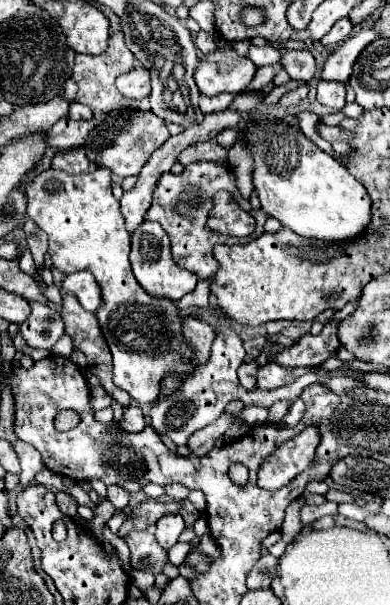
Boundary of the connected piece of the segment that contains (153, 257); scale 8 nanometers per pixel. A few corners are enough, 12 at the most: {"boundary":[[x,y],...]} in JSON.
{"boundary":[[153,222],[133,234],[131,266],[149,296],[177,302],[197,276],[173,264]]}

